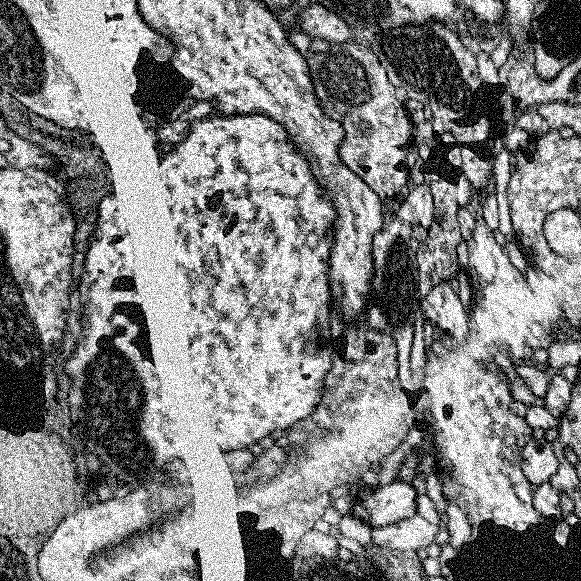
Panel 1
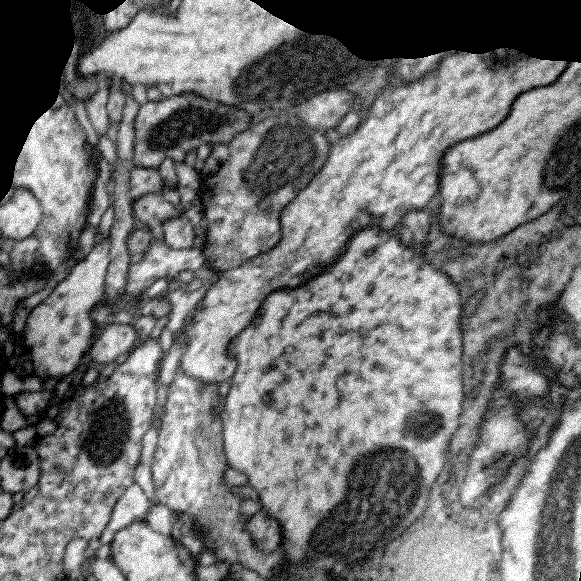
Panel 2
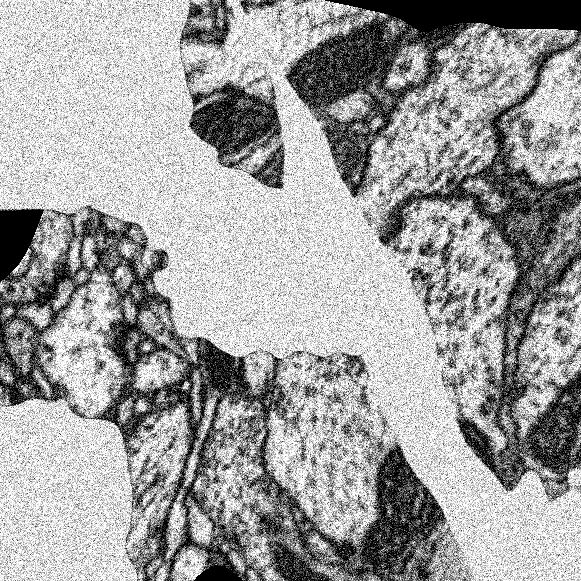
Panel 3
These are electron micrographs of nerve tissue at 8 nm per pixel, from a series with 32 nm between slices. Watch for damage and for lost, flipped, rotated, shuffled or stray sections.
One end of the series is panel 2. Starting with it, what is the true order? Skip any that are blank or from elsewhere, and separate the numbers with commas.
2, 3, 1

